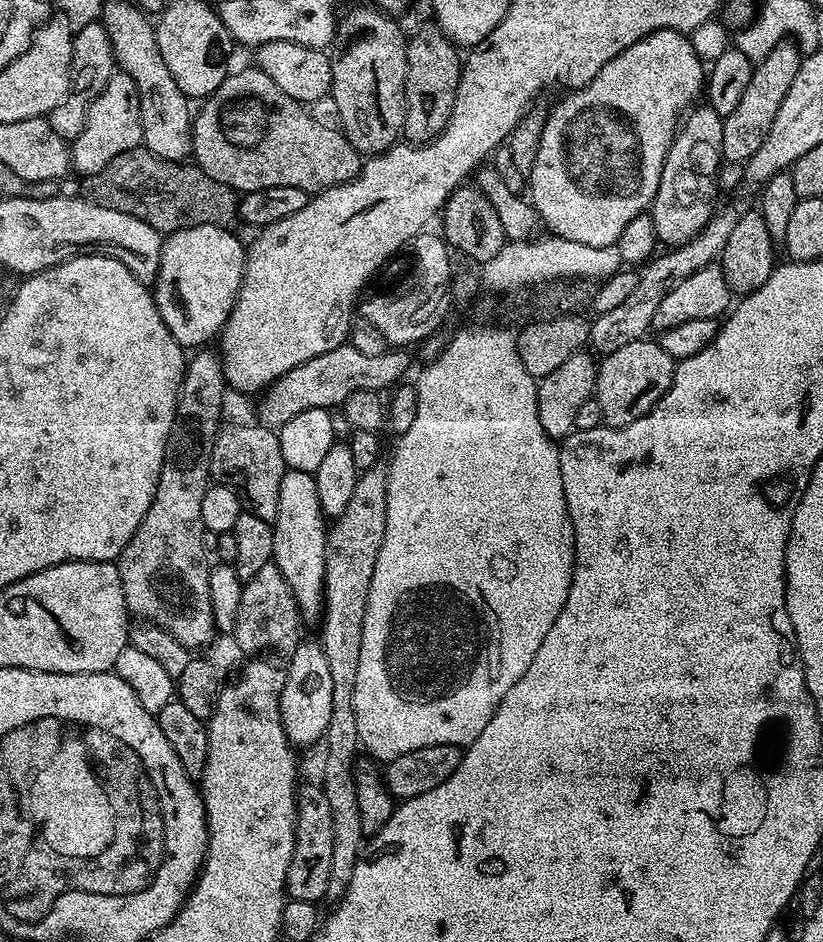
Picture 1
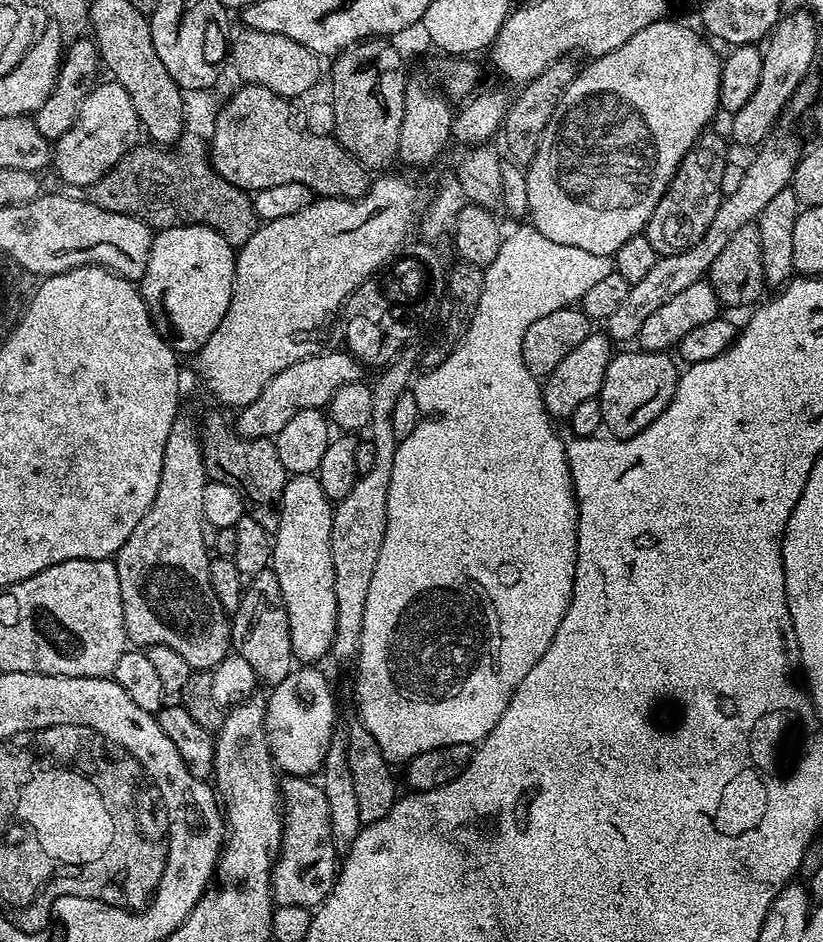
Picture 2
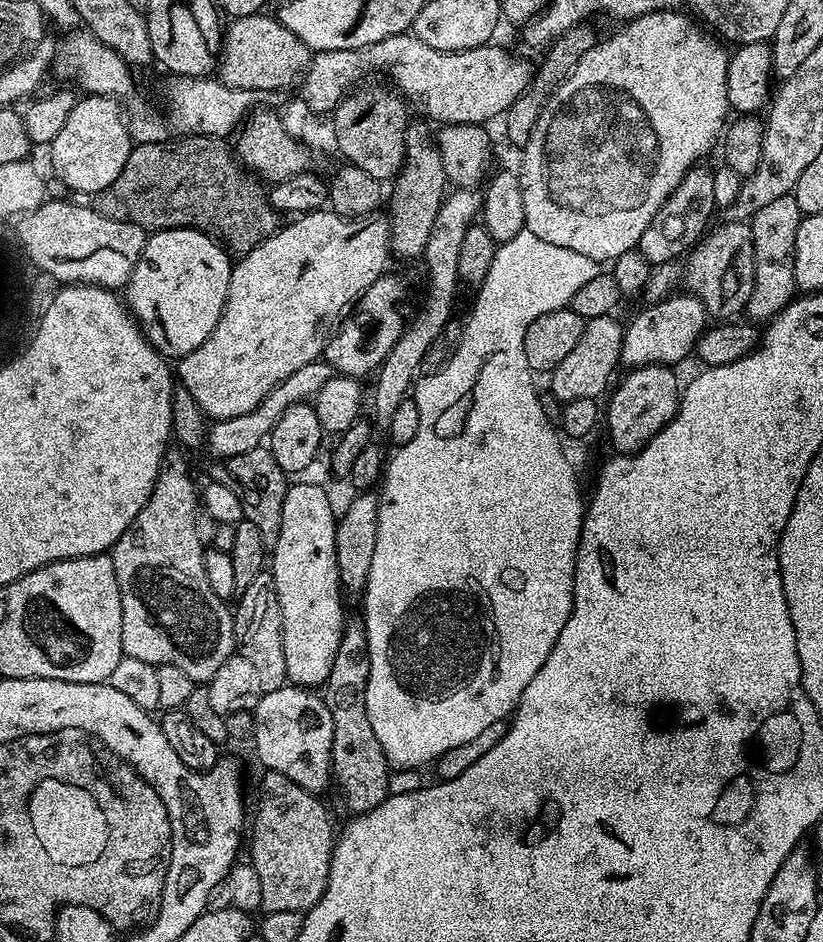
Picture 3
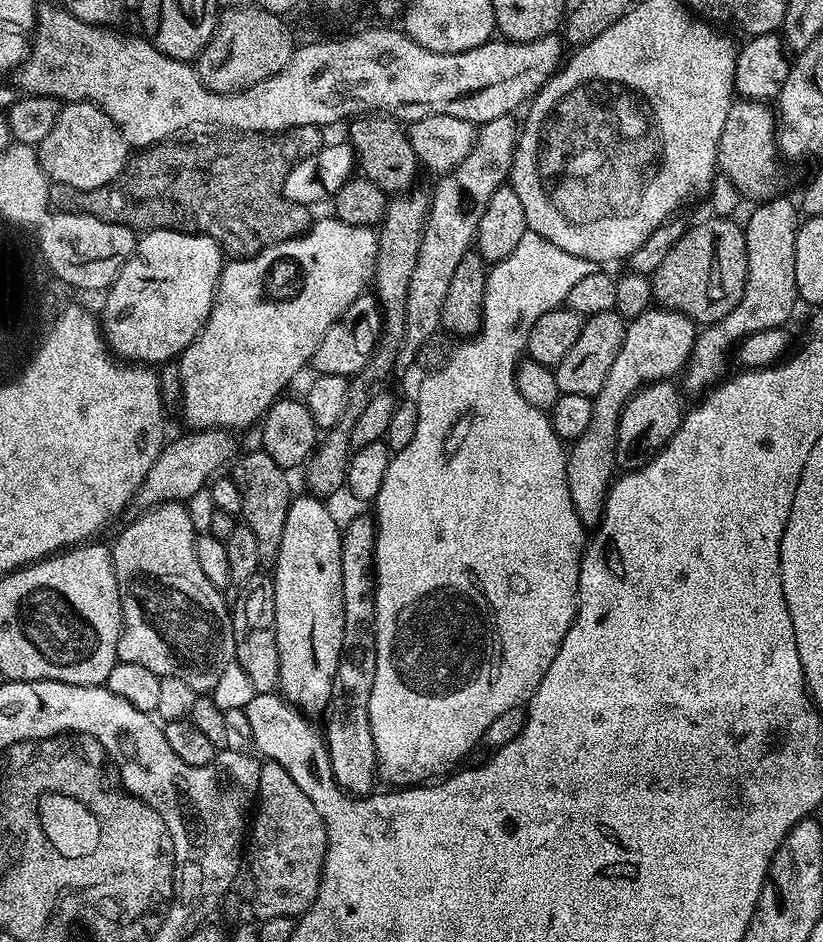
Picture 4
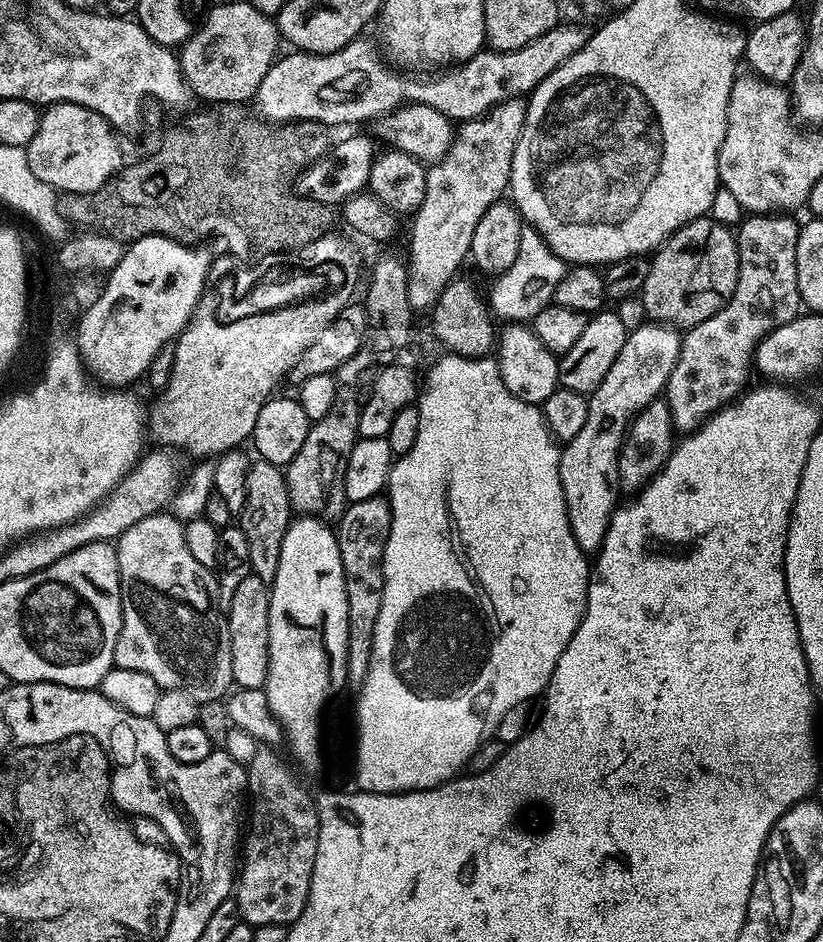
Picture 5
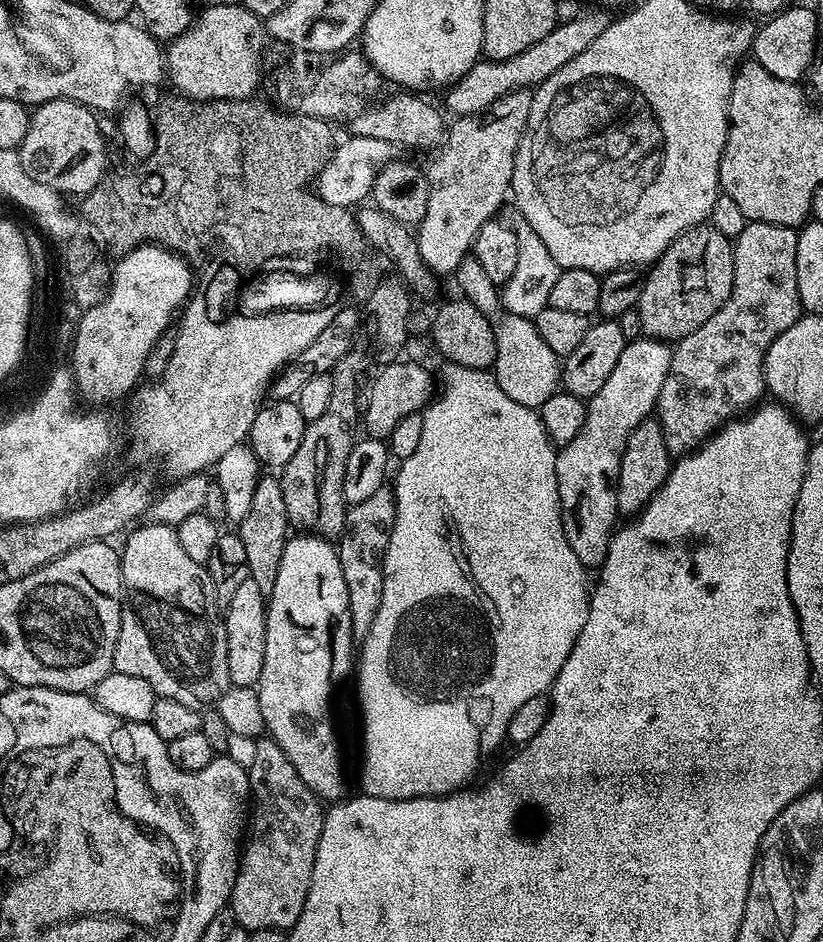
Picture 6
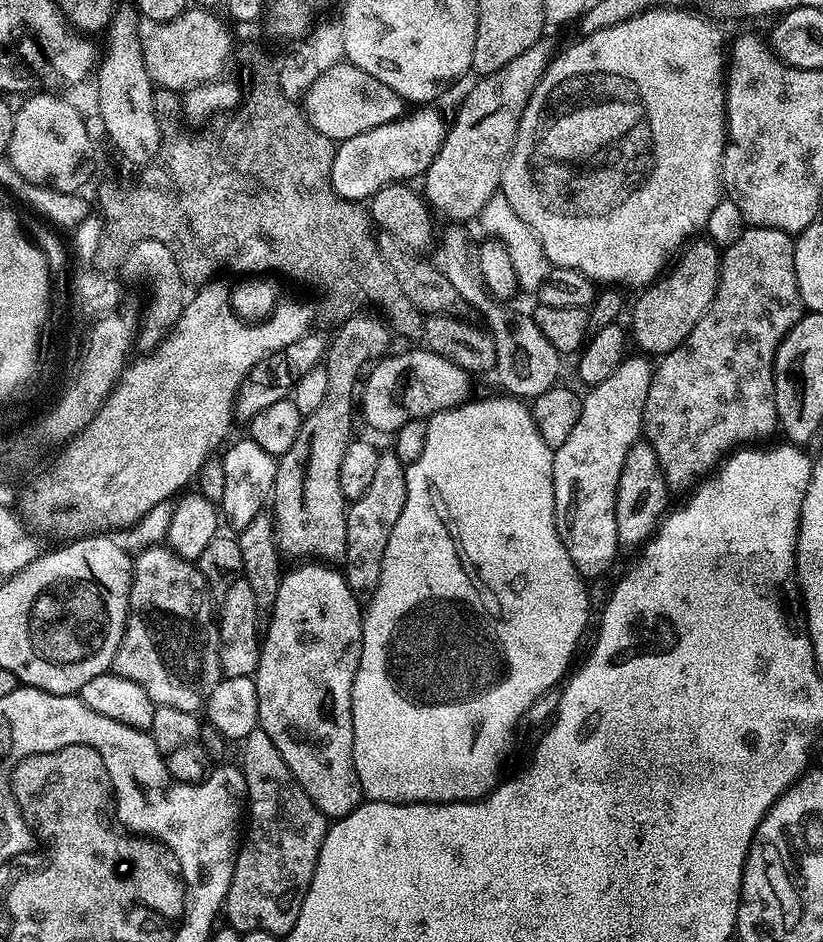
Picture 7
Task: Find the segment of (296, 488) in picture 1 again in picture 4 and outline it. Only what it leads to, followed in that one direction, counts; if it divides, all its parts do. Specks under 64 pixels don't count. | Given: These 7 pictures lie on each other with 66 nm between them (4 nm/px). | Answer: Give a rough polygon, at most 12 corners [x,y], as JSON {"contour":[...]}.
{"contour":[[289,503],[274,565],[278,688],[330,702],[342,650],[342,528]]}

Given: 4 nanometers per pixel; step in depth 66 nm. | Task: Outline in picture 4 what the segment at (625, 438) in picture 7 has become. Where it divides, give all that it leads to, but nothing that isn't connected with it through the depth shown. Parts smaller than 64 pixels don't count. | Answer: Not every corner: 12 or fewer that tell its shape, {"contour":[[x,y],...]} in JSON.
{"contour":[[652,306],[627,321],[622,350],[566,452],[566,482],[595,529],[618,468],[624,404],[683,373],[696,321]]}

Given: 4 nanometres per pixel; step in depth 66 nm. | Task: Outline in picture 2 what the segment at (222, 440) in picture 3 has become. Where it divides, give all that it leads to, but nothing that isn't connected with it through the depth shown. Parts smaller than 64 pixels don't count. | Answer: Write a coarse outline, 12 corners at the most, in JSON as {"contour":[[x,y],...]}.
{"contour":[[325,350],[262,386],[234,431],[272,440],[298,410],[327,409],[365,365]]}

